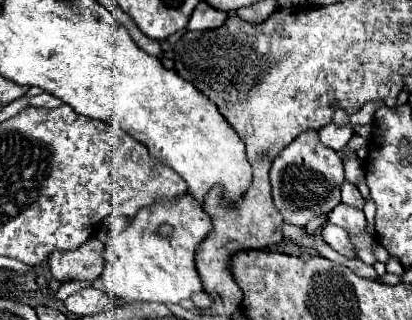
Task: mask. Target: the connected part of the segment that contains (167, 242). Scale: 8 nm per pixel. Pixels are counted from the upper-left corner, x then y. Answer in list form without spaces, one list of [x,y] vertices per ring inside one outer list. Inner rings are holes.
[[[185,194],[181,200],[169,204],[153,204],[151,208],[141,208],[123,232],[111,230],[105,244],[105,270],[103,270],[103,290],[113,292],[117,302],[163,302],[179,304],[181,300],[191,300],[193,294],[203,292],[203,282],[195,268],[195,248],[207,238],[213,224],[203,206]],[[161,224],[171,224],[171,236],[159,236],[157,228]]]

